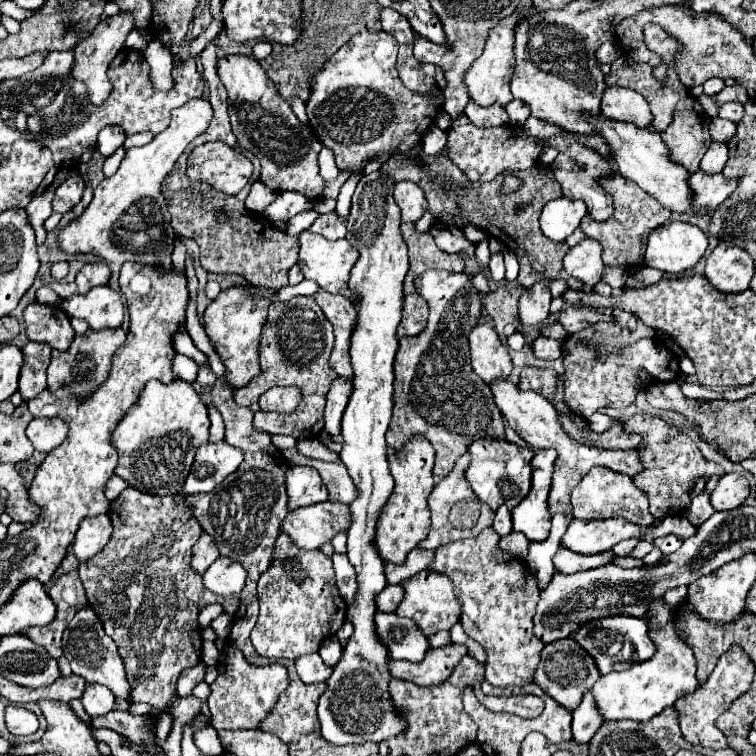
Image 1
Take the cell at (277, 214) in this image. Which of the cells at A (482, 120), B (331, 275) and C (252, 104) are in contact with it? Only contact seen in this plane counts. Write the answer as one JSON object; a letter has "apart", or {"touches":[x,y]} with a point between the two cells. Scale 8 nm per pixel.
{"A":"apart","B":"apart","C":{"touches":[299,193]}}

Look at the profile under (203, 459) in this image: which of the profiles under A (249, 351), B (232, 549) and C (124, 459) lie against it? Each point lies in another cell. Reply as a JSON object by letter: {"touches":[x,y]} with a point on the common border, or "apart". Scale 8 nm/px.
{"A":"apart","B":{"touches":[227,476]},"C":{"touches":[191,466]}}

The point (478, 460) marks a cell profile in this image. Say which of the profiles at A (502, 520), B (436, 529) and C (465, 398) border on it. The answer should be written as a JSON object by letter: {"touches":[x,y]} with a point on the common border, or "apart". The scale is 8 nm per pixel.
{"A":{"touches":[505,505]},"B":{"touches":[471,488]},"C":{"touches":[484,438]}}

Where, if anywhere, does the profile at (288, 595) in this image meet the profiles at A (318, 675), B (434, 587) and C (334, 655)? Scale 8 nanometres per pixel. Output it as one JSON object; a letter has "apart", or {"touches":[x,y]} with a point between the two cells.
{"A":{"touches":[305,654]},"B":"apart","C":{"touches":[324,639]}}

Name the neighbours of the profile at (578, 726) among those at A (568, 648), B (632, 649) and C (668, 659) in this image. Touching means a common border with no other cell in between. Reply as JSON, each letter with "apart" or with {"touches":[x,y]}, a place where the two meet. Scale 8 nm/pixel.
{"A":{"touches":[581,700]},"B":"apart","C":{"touches":[596,707]}}

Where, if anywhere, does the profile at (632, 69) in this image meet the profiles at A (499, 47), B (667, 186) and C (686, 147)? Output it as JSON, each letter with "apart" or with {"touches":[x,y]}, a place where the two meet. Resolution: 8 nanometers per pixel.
{"A":"apart","B":{"touches":[655,130]},"C":{"touches":[673,113]}}

